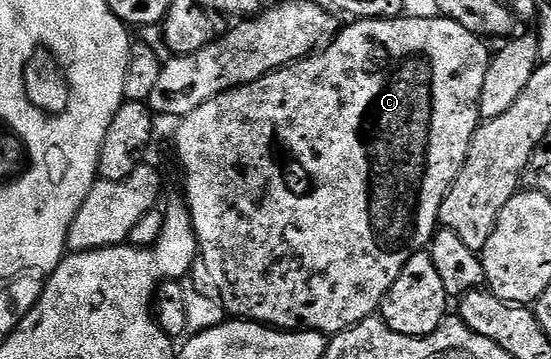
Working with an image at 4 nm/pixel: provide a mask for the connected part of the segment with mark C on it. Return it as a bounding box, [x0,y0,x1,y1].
[174,16,492,336]

